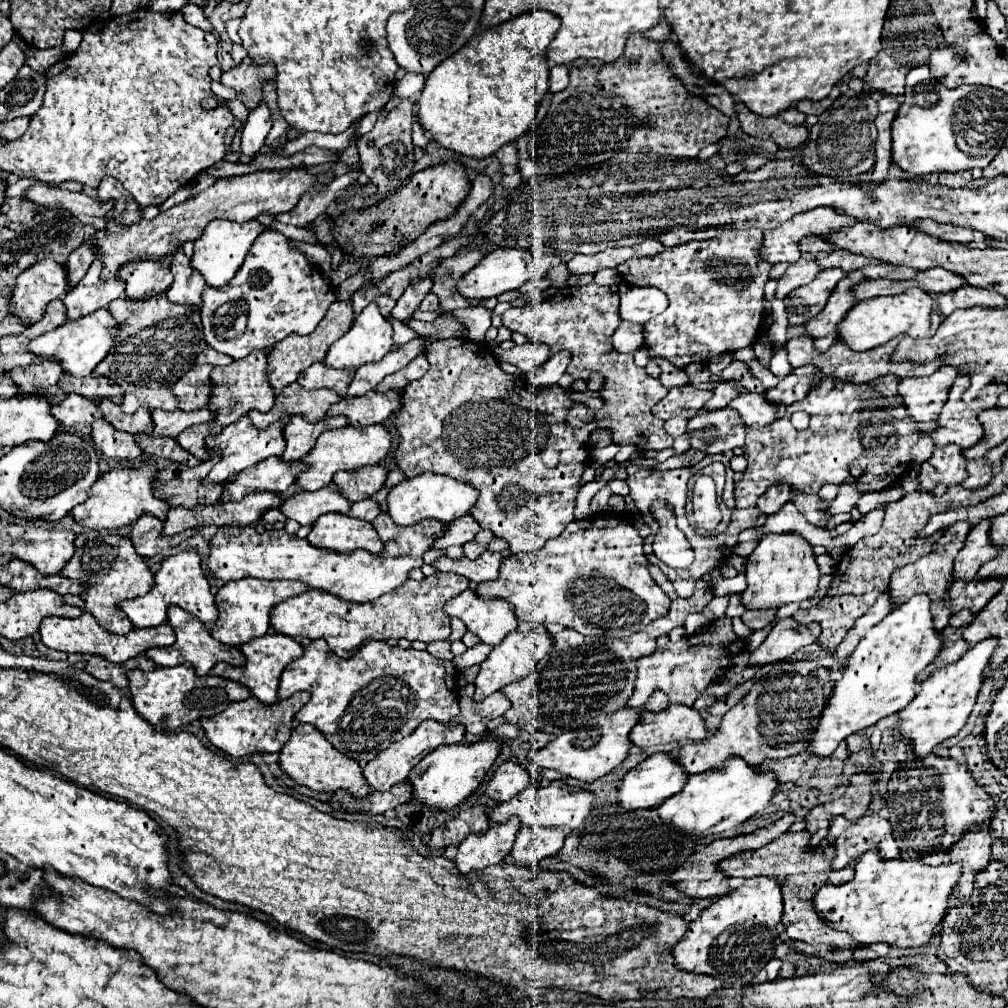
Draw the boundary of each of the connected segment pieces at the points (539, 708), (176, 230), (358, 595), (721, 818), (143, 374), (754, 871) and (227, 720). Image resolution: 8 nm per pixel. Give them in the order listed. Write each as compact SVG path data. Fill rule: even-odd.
M649 565L649 571L671 599L669 613L627 639L583 637L571 629L563 629L561 633L553 635L553 647L547 657L543 657L523 681L515 681L501 689L503 695L511 701L511 709L503 715L505 723L517 725L519 729L525 729L529 733L545 731L559 735L583 727L585 721L597 717L599 713L613 713L625 707L635 683L635 661L643 655L651 655L655 651L655 641L659 635L665 635L673 627L683 625L689 613L701 613L705 607L701 607L699 603L707 603L713 597L711 587L703 579L699 579L693 597L679 599L673 593L673 585L669 583L669 579L665 579L665 574L657 565Z
M293 167L287 171L257 171L241 177L217 179L209 189L201 191L195 199L187 199L159 213L151 221L141 219L131 227L123 227L123 225L115 225L113 221L107 221L105 229L99 229L93 235L95 253L101 257L101 263L103 263L101 279L103 281L113 279L115 273L125 263L141 261L141 259L163 259L167 255L173 255L175 249L181 247L183 243L197 241L213 219L229 219L229 221L245 223L255 219L259 213L271 213L271 215L287 213L299 203L301 195L309 191L321 191L333 179L335 175L331 171L313 175L305 167Z
M385 511L379 513L375 521L371 521L371 525L385 543L385 549L379 555L363 553L361 549L349 555L315 549L307 539L289 535L285 529L267 529L261 535L253 527L219 529L209 541L207 567L215 579L221 579L225 583L245 577L293 579L307 583L311 589L331 593L343 601L367 603L385 593L391 593L395 587L407 581L409 571L423 565L423 553L433 545L435 539L443 537L449 527L439 521L421 521L411 527L395 527Z
M741 757L727 759L721 767L695 777L687 777L685 787L657 807L663 823L673 823L679 833L687 835L717 835L745 823L755 813L763 811L775 795L777 781L773 773L755 773Z
M165 293L147 301L127 301L125 297L115 299L107 305L107 311L119 325L119 333L115 335L113 349L95 367L93 375L111 379L123 387L123 391L129 391L131 387L157 389L163 385L173 385L195 365L197 355L207 347L203 341L199 309L169 303Z
M799 831L799 833L783 833L775 841L767 843L765 847L751 849L751 851L741 851L735 853L727 859L723 859L723 873L727 877L773 877L781 883L783 893L785 893L785 911L783 911L783 927L789 939L793 941L805 941L805 943L827 943L827 945L837 945L837 947L847 947L855 949L851 937L847 933L839 933L831 929L827 923L819 921L815 909L811 909L811 897L813 893L823 887L823 885L843 885L853 877L853 869L847 867L845 871L831 871L831 861L833 861L833 849L831 845L827 847L809 847L809 833Z
M249 697L245 701L229 703L229 707L215 717L203 717L201 727L209 743L231 757L243 757L251 753L279 753L281 747L289 741L293 715L295 715L293 697L277 701L273 705L263 705L261 701L255 701L255 697Z

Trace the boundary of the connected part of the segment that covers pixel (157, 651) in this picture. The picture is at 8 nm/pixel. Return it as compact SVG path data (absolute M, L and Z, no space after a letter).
M169 607L167 609L167 623L173 627L175 631L175 637L177 641L171 645L171 647L153 647L153 649L147 649L145 655L155 663L155 665L161 665L161 667L173 667L173 665L181 665L181 663L191 663L193 669L195 669L195 675L203 677L211 671L211 667L219 661L225 661L233 667L243 667L245 665L245 657L239 649L235 647L229 647L229 645L223 645L219 641L215 641L211 637L211 633L205 629L205 625L191 613L183 611L181 607Z

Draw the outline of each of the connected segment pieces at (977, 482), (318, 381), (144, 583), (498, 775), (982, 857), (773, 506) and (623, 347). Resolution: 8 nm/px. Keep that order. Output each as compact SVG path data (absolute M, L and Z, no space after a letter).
M987 457L967 461L967 479L961 483L965 489L981 489L991 481L991 463Z
M315 363L299 375L297 383L307 391L333 389L333 391L337 391L339 397L343 397L343 395L347 395L347 385L351 381L351 373L353 373L353 369L331 369L321 363Z
M105 535L95 541L87 541L61 569L61 575L87 583L87 593L77 597L63 595L63 601L91 613L105 631L117 635L127 635L133 629L131 621L127 621L127 617L123 617L123 613L119 611L119 603L125 599L141 597L153 585L153 573L145 565L143 557L135 557L135 549L131 549L131 539L121 535Z
M505 761L495 769L493 779L485 787L485 795L497 803L503 803L515 797L515 793L527 789L529 785L531 785L531 779L525 767L513 761Z
M971 829L959 845L953 845L949 853L951 863L963 863L975 875L991 861L991 829Z
M773 485L763 497L759 497L757 509L759 509L761 515L773 515L773 513L777 513L789 499L791 499L791 491L787 491L785 485Z
M621 321L621 325L617 327L617 331L613 333L611 339L613 339L613 347L617 351L635 353L645 345L645 341L643 341L643 325Z

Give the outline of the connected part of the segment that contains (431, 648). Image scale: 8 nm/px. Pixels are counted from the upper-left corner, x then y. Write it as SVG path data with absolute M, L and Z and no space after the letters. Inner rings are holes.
M433 641L427 645L427 651L437 657L437 659L443 659L443 661L451 661L453 659L453 653L449 651L449 641Z

